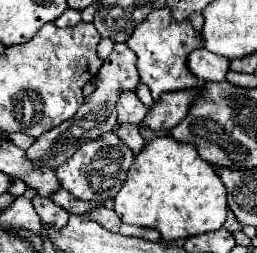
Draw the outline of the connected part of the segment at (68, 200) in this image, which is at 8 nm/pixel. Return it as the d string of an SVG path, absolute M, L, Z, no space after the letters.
M58 188L58 190L52 194L52 198L54 198L54 202L56 202L58 206L62 206L64 210L68 210L68 212L72 212L72 214L86 214L90 208L94 208L94 204L76 200L76 198L74 198L70 192L66 192L64 188Z

